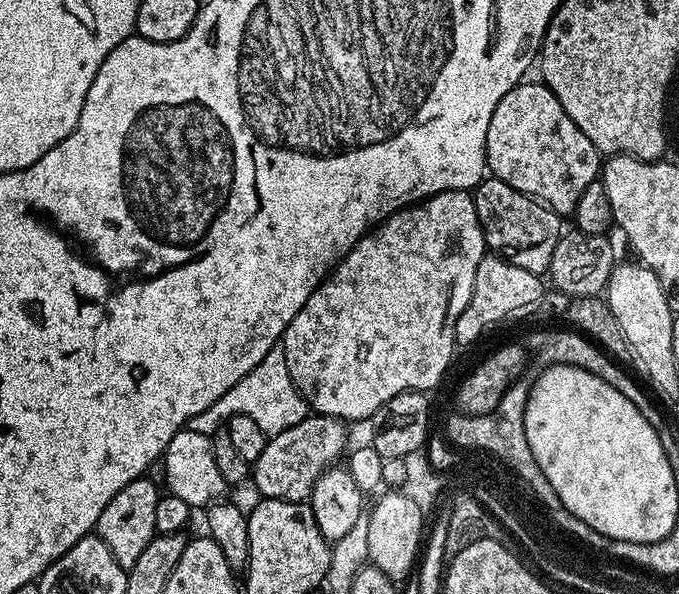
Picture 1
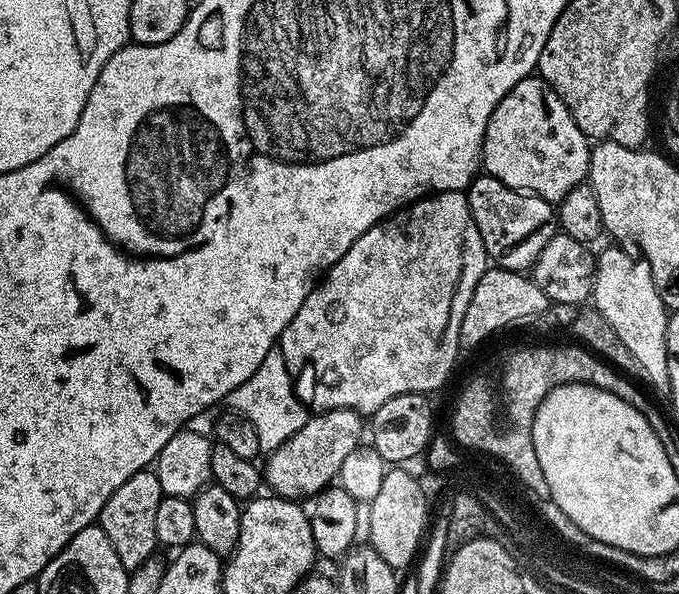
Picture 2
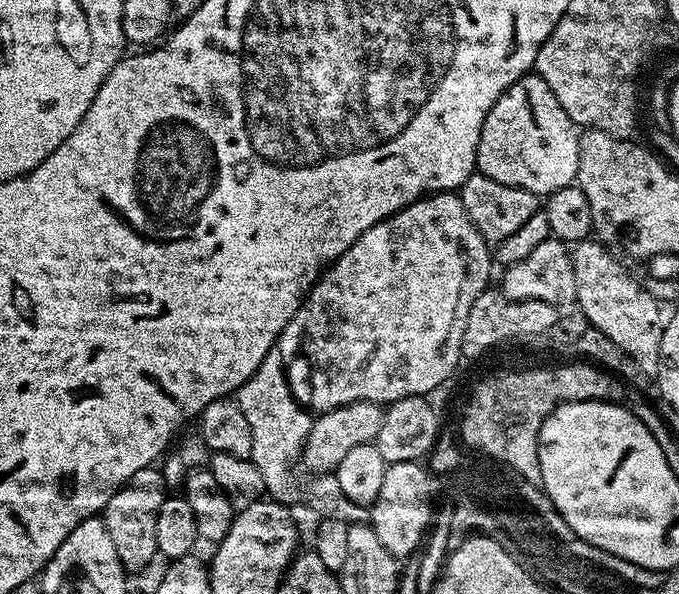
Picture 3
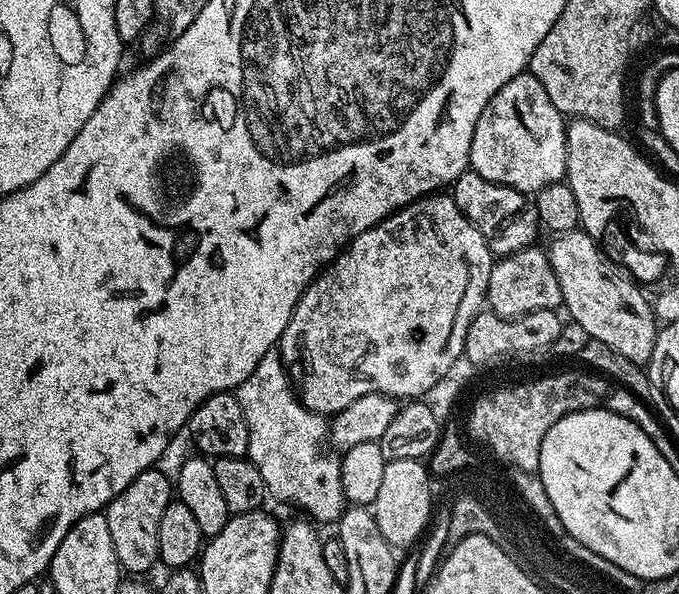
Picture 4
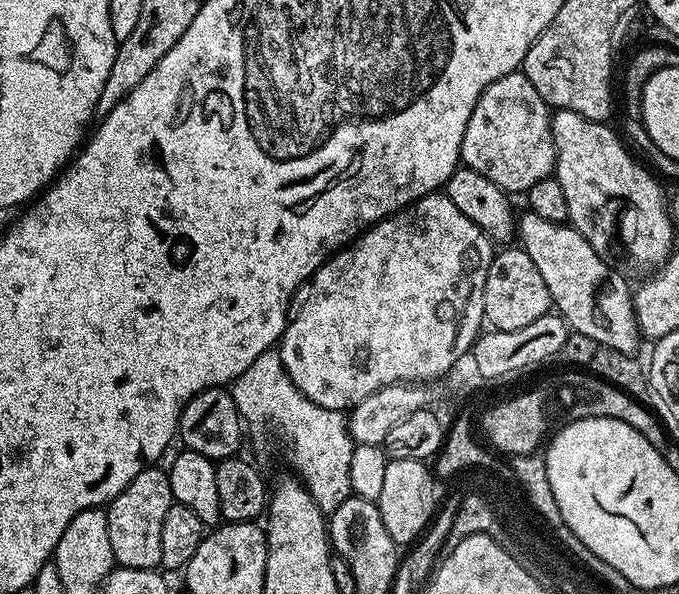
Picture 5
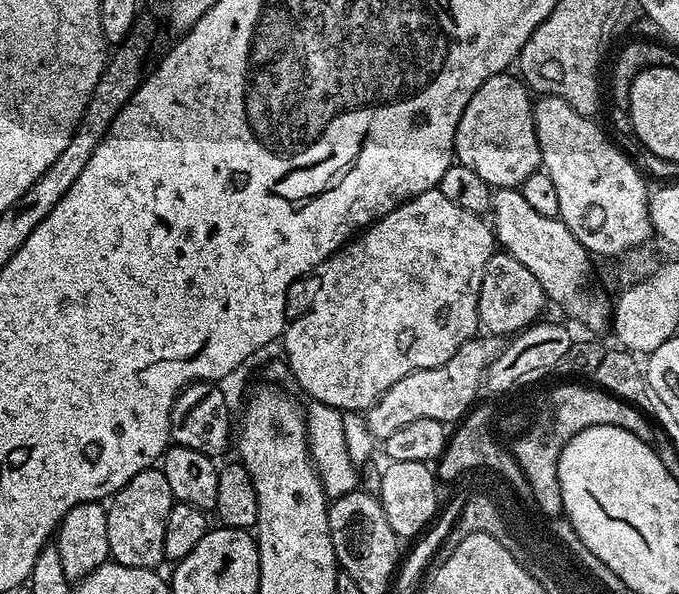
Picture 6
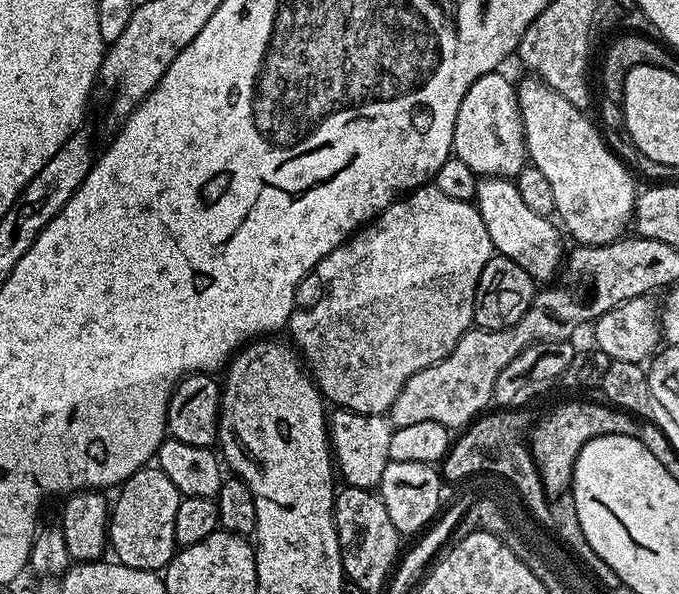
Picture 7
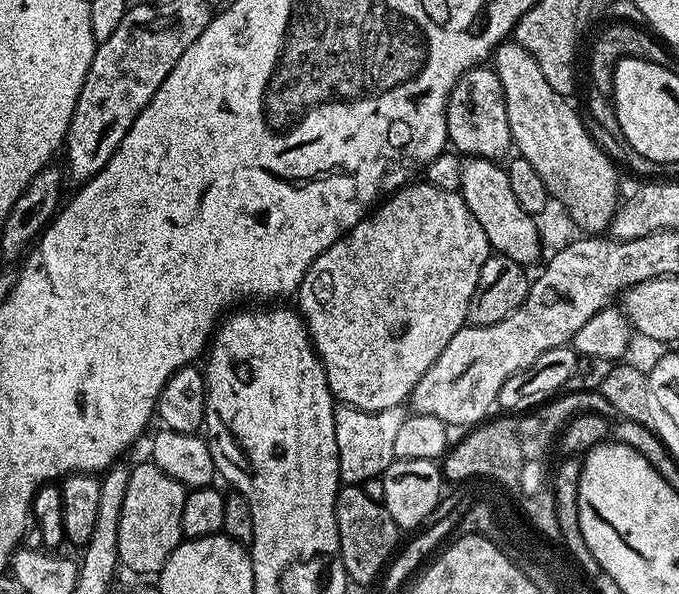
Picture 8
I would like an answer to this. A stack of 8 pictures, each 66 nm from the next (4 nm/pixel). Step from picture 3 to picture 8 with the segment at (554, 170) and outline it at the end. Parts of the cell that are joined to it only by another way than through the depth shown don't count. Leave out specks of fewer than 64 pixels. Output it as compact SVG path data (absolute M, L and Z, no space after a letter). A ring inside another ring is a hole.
M477 66L460 75L448 96L446 126L449 145L468 158L482 156L485 160L496 160L507 148L513 147L502 82L496 71L488 66Z

